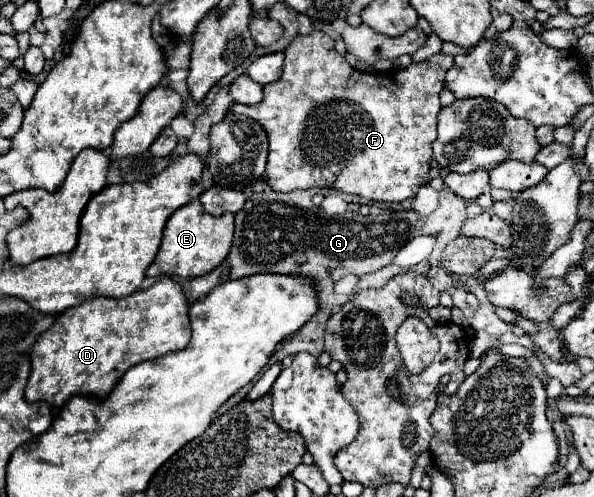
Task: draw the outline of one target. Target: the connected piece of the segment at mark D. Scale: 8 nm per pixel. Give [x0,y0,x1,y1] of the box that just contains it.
[25,277,191,407]

